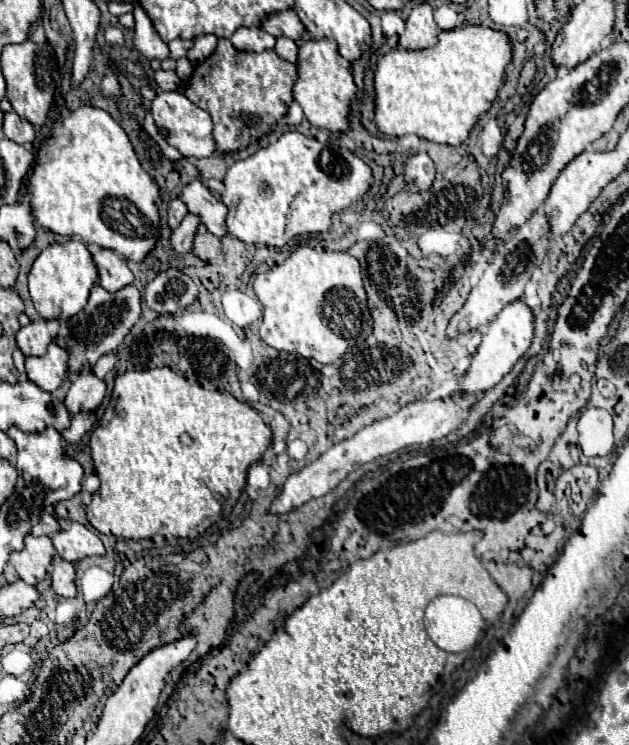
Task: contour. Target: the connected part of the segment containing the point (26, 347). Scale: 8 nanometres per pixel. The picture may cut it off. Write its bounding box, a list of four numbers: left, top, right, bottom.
[17,320,57,356]

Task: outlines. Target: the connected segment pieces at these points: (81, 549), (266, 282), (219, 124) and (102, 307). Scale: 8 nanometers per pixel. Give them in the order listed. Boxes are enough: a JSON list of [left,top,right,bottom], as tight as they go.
[[53,522,105,562],[253,246,373,364],[179,38,295,152],[67,284,141,374]]

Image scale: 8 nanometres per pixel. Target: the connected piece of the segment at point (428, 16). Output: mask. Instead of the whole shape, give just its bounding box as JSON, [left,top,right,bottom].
[399,2,439,50]

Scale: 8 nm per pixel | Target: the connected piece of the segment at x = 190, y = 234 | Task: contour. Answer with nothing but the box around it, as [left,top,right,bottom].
[171,214,201,254]

